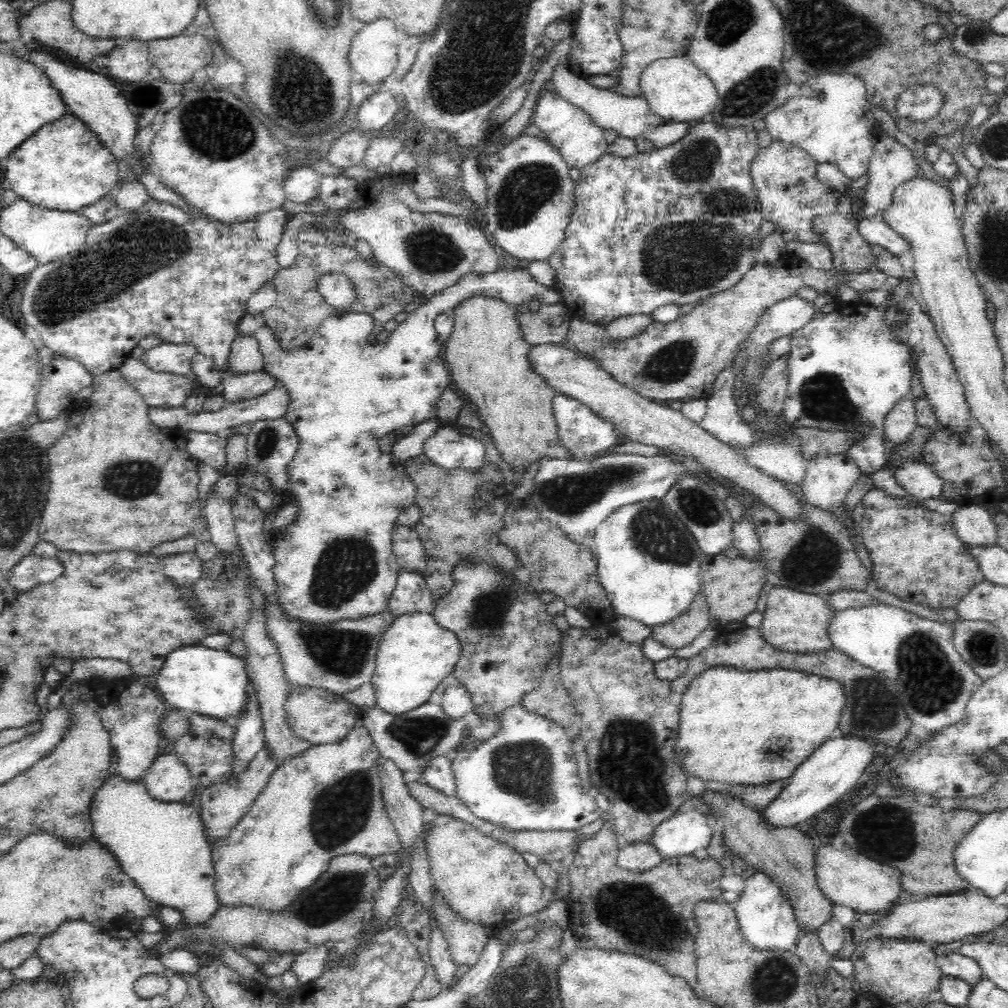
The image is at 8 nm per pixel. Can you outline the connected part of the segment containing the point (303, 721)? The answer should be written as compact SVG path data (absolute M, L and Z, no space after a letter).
M289 686L289 695L285 702L285 721L292 732L301 740L313 745L325 745L341 741L358 728L361 716L366 712L353 703L321 687Z

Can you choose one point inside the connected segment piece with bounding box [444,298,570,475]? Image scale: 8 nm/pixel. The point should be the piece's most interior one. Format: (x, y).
(487, 359)

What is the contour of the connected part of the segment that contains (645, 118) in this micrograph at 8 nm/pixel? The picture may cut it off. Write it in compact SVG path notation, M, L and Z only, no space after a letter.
M558 65L554 68L554 85L556 92L566 97L574 106L581 108L600 129L614 129L618 136L624 138L645 138L654 144L656 150L672 146L685 136L690 130L689 125L683 122L668 123L659 119L652 112L648 101L642 96L624 96L610 89L594 87L581 77L572 72L568 66Z

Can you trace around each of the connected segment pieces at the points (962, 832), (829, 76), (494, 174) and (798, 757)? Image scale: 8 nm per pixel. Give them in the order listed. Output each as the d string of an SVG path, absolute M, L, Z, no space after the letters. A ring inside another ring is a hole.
M870 796L868 810L856 814L856 808L850 808L844 812L838 832L840 838L844 838L856 852L900 870L900 886L907 893L922 893L928 897L954 895L966 886L966 882L958 876L954 868L954 850L972 828L982 821L984 815L965 809L944 812L940 810L941 808L932 810L932 806L916 804L910 798ZM938 848L946 848L946 852L938 854Z
M822 72L818 76L810 76L806 84L801 84L794 97L778 108L771 110L764 118L766 130L774 141L784 141L809 152L820 164L832 164L846 176L857 179L866 174L869 156L872 152L872 127L875 123L870 100L866 98L864 82L848 72Z
M522 134L509 143L493 150L491 155L480 160L482 174L488 185L488 214L485 217L485 232L492 243L500 246L507 256L516 262L544 262L558 248L563 237L574 202L573 184L568 168L549 143L537 137Z
M718 666L705 670L695 678L688 686L688 690L682 695L681 706L679 707L679 732L676 744L678 759L684 766L688 775L700 779L708 779L721 784L730 785L753 785L769 783L773 780L791 777L798 770L802 762L806 762L810 755L824 744L834 730L839 729L842 712L846 706L846 689L840 681L827 676L820 676L798 669L771 668L758 669L757 671L742 671Z

